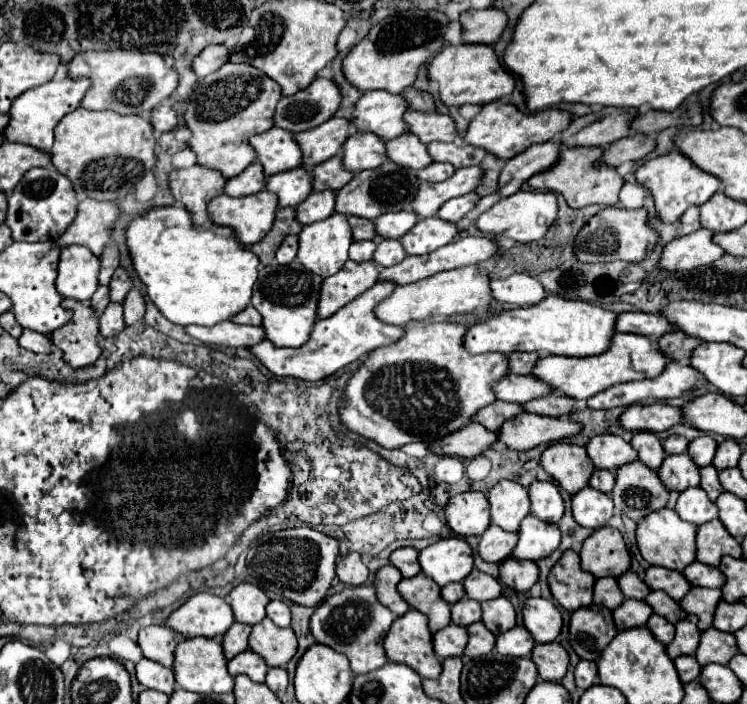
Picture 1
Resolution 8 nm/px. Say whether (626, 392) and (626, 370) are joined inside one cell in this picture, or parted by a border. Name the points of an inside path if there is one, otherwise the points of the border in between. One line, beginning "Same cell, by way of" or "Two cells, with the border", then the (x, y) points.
Two cells, with the border (587, 401), (594, 395), (607, 391), (610, 387), (617, 384), (655, 379), (662, 374), (665, 366), (671, 360)

